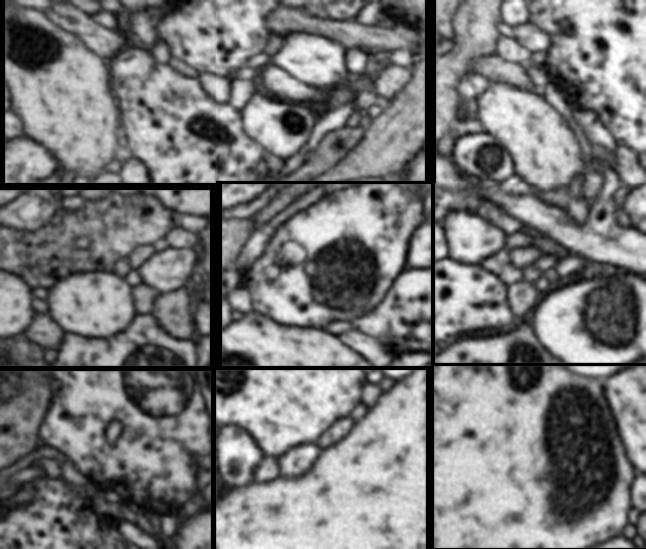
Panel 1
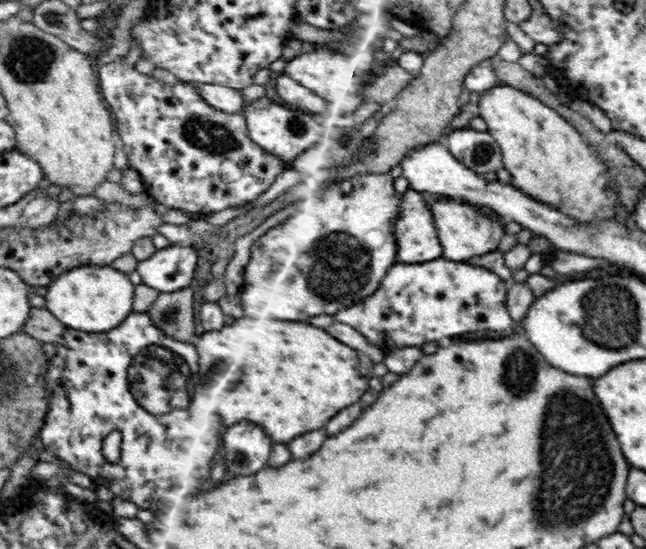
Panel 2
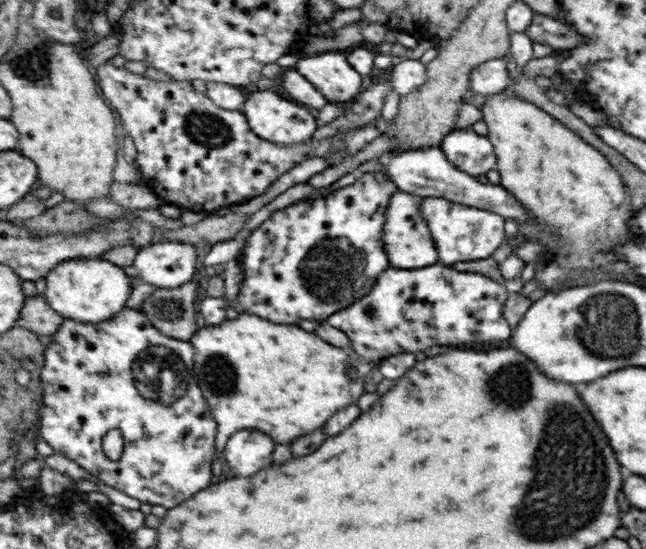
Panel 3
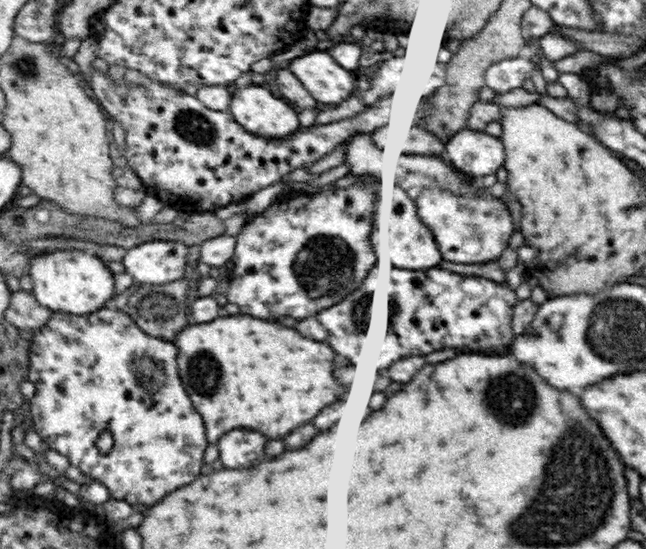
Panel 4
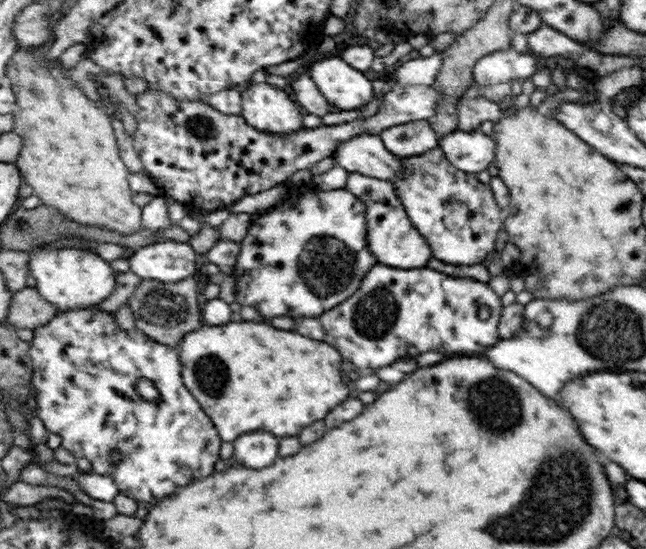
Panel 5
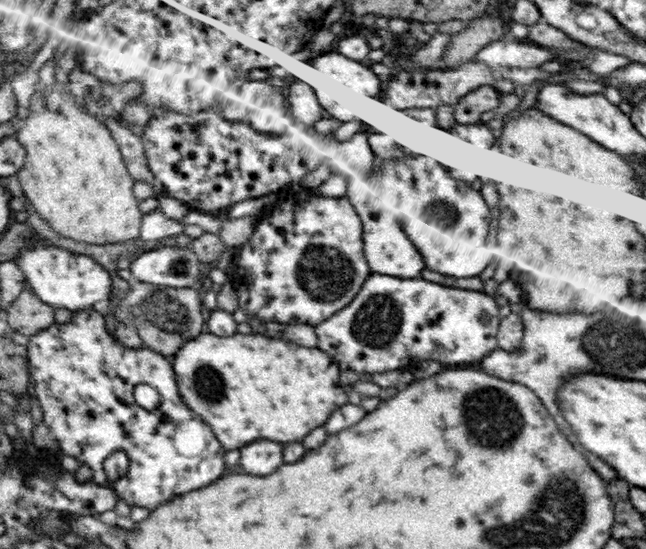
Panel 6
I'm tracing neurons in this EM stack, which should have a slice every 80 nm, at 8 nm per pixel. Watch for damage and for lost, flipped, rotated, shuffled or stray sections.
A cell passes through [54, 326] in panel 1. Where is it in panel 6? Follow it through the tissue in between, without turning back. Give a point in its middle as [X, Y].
[29, 316]

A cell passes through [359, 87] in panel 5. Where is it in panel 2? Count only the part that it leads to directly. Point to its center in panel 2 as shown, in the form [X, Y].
[327, 72]

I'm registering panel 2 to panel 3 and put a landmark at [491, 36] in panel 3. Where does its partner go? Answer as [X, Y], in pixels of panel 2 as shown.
[493, 31]

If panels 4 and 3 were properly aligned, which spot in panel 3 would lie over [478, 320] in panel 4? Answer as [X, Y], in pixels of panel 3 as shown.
[470, 318]

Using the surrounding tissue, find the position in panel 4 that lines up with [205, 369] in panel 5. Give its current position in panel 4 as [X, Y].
[195, 367]

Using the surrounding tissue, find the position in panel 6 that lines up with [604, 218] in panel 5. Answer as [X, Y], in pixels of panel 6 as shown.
[596, 226]

